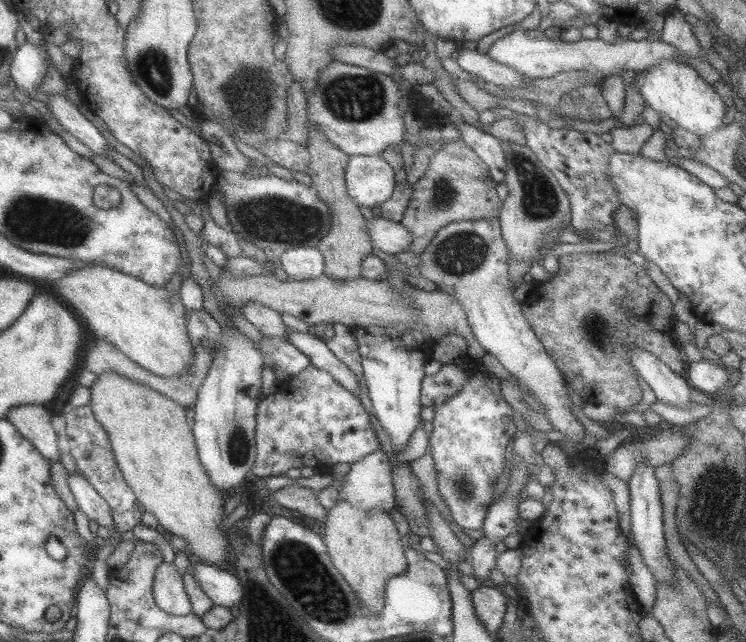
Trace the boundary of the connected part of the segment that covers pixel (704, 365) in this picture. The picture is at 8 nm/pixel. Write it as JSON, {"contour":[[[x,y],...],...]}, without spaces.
{"contour":[[[702,359],[692,361],[684,375],[694,390],[698,389],[710,396],[716,396],[720,392],[719,389],[727,382],[729,373],[725,366],[719,367],[716,363]]]}

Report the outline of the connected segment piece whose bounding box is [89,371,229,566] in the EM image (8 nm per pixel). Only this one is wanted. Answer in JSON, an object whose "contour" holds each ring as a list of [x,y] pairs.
{"contour":[[[112,371],[97,375],[90,386],[90,392],[89,407],[96,420],[104,427],[104,431],[108,433],[118,467],[138,502],[159,520],[159,524],[167,533],[177,534],[188,542],[186,551],[194,561],[212,566],[227,562],[228,528],[221,526],[222,520],[225,519],[224,504],[227,498],[212,485],[208,473],[200,463],[196,440],[186,418],[187,407],[145,384]]]}

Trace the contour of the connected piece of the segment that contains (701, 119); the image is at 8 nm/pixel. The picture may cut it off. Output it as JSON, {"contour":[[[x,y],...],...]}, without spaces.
{"contour":[[[663,62],[649,68],[644,72],[641,79],[642,98],[647,102],[647,107],[653,109],[658,114],[665,114],[676,122],[677,126],[689,130],[694,134],[700,136],[710,136],[720,130],[720,127],[725,126],[724,117],[726,116],[725,102],[718,96],[714,85],[708,84],[704,78],[704,73],[694,65],[691,66],[687,63],[678,62]]]}

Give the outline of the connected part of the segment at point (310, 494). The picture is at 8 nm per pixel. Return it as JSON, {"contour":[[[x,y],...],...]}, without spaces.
{"contour":[[[289,484],[281,490],[272,492],[272,495],[280,506],[293,511],[296,510],[304,516],[318,520],[318,522],[326,522],[328,510],[320,505],[318,494],[314,490]]]}

